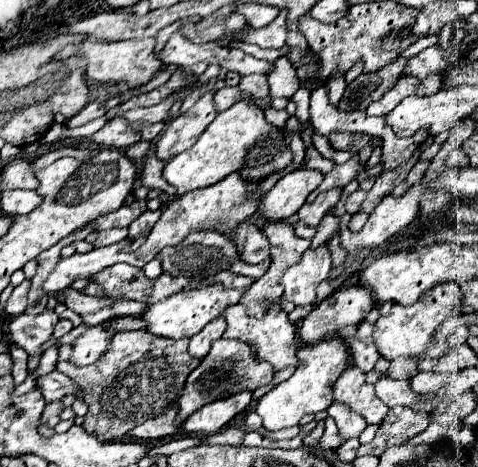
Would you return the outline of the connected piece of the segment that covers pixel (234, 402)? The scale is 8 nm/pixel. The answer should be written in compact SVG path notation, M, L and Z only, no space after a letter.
M240 391L224 399L216 399L212 403L206 403L202 409L192 413L182 429L186 433L198 433L198 435L212 435L218 433L228 421L232 421L238 413L242 413L252 401L250 391Z

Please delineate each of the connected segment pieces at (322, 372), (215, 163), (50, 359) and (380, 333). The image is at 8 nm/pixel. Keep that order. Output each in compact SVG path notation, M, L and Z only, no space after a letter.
M324 339L316 345L306 345L297 351L298 359L302 359L302 365L296 369L296 373L268 391L256 405L256 413L262 417L264 429L278 431L292 425L298 425L300 419L308 413L320 413L326 411L332 405L332 385L340 377L340 373L346 367L348 361L348 347L342 339Z
M238 101L230 109L218 113L210 127L202 133L200 141L176 155L164 167L164 179L178 189L178 193L190 193L194 189L210 187L222 181L230 173L240 173L246 179L264 179L278 169L286 169L292 163L290 151L290 131L274 127L264 119L258 105L250 101Z
M52 345L41 355L39 366L34 372L36 379L52 372L56 368L58 349L58 345Z
M440 283L432 289L428 289L414 305L400 305L394 303L386 315L380 315L374 329L374 345L378 353L392 361L396 357L412 357L416 359L430 343L432 335L436 333L438 325L444 323L448 317L452 317L458 311L458 305L462 301L462 293L458 289L458 283Z

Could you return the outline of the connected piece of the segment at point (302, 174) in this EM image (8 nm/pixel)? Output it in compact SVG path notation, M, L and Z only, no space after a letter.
M298 169L286 173L278 183L264 195L260 203L260 215L270 217L270 221L288 219L294 215L304 203L306 197L318 189L324 175L312 169Z

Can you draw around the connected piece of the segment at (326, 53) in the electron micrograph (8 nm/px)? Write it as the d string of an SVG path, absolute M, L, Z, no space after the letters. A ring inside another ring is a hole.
M370 1L362 5L352 5L348 15L338 19L336 23L320 23L312 19L310 15L302 17L298 29L306 37L310 51L314 51L320 57L320 81L330 79L330 75L340 69L346 73L358 59L364 57L364 71L378 71L390 61L394 61L404 49L408 49L414 41L410 41L412 33L412 21L414 21L414 11L408 7L402 7L400 3L394 1Z

